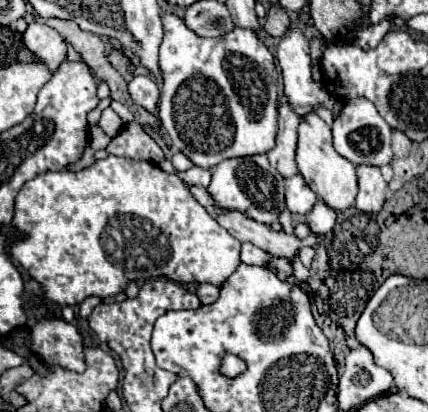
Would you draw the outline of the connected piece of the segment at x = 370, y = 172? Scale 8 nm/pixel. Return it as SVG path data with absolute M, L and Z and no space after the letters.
M360 164L356 168L356 174L358 174L358 188L360 188L356 196L356 208L368 214L380 212L380 208L384 206L386 194L388 194L388 184L382 178L380 168Z

